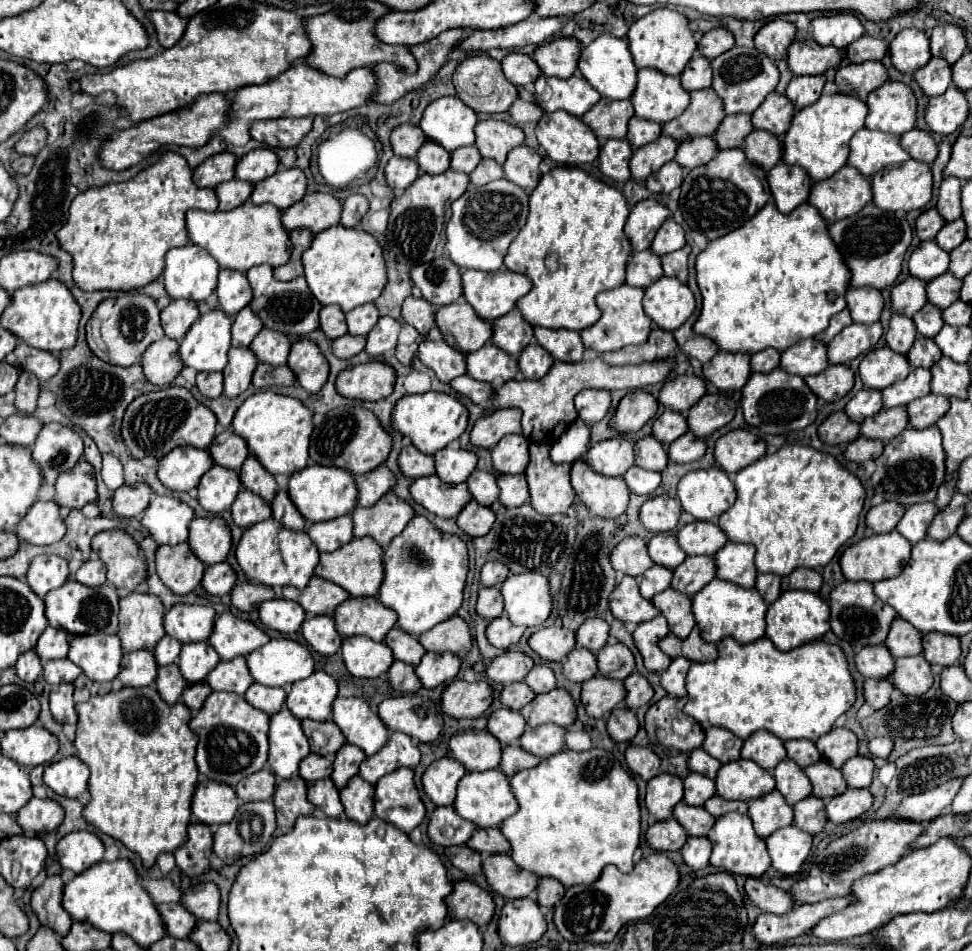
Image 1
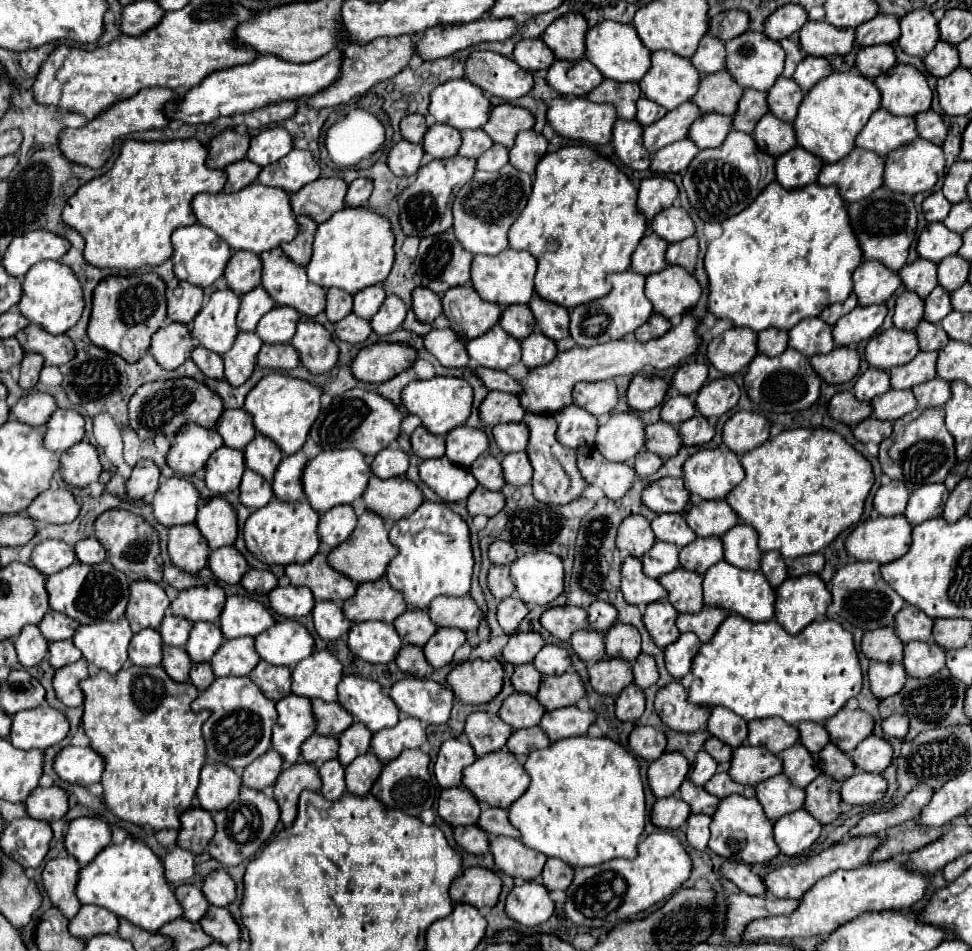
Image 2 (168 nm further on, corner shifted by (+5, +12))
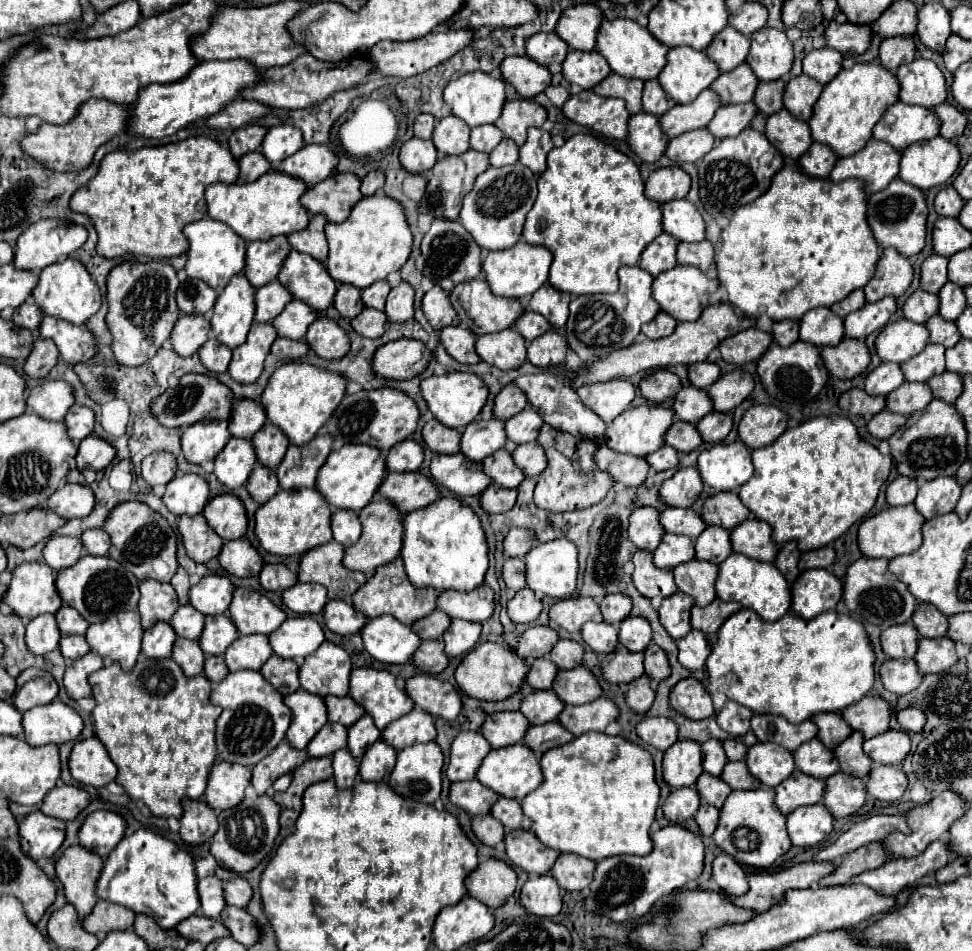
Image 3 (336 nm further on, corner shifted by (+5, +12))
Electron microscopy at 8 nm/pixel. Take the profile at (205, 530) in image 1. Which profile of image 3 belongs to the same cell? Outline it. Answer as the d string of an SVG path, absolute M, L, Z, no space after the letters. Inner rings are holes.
M220 494L212 498L204 508L204 518L224 540L242 538L248 530L246 508L242 500L232 494Z

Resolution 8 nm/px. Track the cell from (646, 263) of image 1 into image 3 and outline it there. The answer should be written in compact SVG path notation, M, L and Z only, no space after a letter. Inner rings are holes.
M664 232L646 246L646 250L642 252L642 258L640 258L640 266L644 270L648 270L652 276L672 270L678 264L676 248L678 248L678 240Z

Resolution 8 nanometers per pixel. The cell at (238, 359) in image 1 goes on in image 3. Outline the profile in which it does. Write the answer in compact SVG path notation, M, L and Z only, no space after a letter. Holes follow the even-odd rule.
M254 322L248 340L234 350L232 362L228 366L230 376L242 384L256 382L264 370L264 358L270 352L270 346L276 338L278 332L270 322L264 324Z

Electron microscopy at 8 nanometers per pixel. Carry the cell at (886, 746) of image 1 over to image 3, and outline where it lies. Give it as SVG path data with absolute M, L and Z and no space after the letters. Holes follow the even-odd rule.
M904 708L896 714L896 718L902 724L902 728L908 732L922 732L922 728L926 724L924 710L920 710L920 708Z

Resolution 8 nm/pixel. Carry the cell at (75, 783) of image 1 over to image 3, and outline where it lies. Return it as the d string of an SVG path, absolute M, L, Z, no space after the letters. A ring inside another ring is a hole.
M92 736L80 740L70 754L70 772L84 786L106 786L118 774L116 764L110 760L104 744Z

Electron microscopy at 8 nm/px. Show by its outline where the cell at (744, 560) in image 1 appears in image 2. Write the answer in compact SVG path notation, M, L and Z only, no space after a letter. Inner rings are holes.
M736 524L722 538L724 560L742 570L758 570L762 552L758 548L758 536L752 526Z

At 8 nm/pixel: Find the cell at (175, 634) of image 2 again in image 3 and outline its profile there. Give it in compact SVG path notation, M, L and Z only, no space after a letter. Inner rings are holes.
M186 604L176 610L170 624L178 636L188 638L188 640L196 640L196 638L200 638L200 632L204 630L204 614L196 612L196 608Z

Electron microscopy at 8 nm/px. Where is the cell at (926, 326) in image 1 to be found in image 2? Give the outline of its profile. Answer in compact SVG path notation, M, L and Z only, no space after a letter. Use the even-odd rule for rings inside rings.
M940 286L930 292L930 296L924 300L924 320L938 324L948 312L952 312L952 304L950 304L950 294L946 290L942 290Z

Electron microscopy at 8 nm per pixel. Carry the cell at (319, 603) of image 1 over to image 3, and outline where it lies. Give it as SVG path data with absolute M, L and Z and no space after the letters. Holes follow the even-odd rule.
M330 540L328 544L322 544L322 546L316 546L316 548L308 550L302 556L302 562L300 562L300 582L322 584L322 586L328 588L328 598L350 602L352 594L368 580L368 576L364 572L352 572L352 570L344 568L342 566L342 556L344 556L344 546L338 544L336 540Z

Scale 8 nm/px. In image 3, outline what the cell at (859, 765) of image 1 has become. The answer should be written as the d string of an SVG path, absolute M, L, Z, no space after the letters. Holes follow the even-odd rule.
M886 730L864 742L864 752L878 764L902 764L910 754L910 734L906 730Z

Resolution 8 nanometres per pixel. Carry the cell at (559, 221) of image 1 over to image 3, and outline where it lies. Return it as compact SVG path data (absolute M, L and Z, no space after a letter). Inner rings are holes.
M576 134L562 148L548 154L548 170L538 178L538 198L526 216L522 236L530 244L540 244L554 254L548 282L572 296L616 292L618 268L624 264L636 266L642 250L664 232L660 202L644 194L644 180L636 162L602 138L592 134Z

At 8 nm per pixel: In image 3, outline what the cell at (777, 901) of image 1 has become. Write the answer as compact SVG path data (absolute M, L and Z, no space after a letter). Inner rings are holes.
M720 854L714 858L712 878L716 880L716 884L724 894L742 896L748 892L748 880L746 880L744 868L728 854Z

